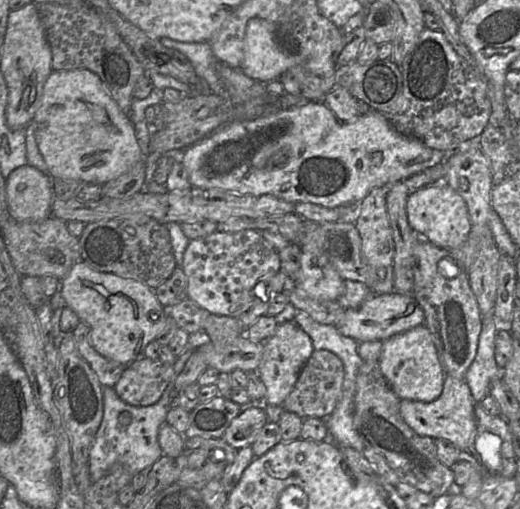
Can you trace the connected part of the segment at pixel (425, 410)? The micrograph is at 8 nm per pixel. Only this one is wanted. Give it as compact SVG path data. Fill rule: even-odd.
M446 375L443 391L436 400L431 402L401 400L400 412L406 424L417 434L428 436L432 439L447 439L461 451L468 451L474 458L479 460L478 454L474 449L477 433L476 405L477 402L475 402L466 381Z

